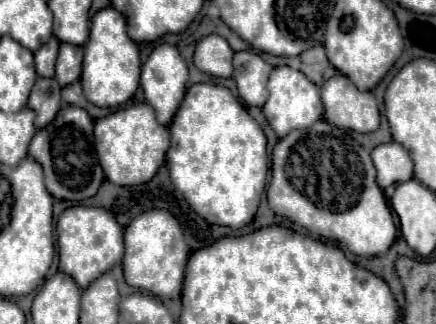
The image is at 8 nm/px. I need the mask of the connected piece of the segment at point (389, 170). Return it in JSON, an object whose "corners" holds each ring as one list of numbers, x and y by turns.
{"corners":[[394,141,378,145,372,151,372,161,376,165,378,177,376,183,386,189,394,183,402,183,412,179,412,159,406,149]]}

